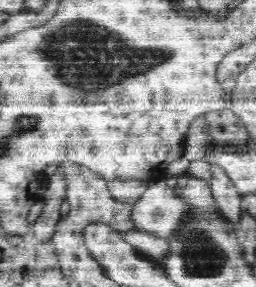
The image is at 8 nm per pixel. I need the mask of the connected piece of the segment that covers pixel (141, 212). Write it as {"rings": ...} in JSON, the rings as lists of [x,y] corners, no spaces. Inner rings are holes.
{"rings":[[[157,180],[151,181],[142,198],[131,206],[130,219],[134,230],[167,240],[177,230],[185,211],[185,202],[177,190]]]}

